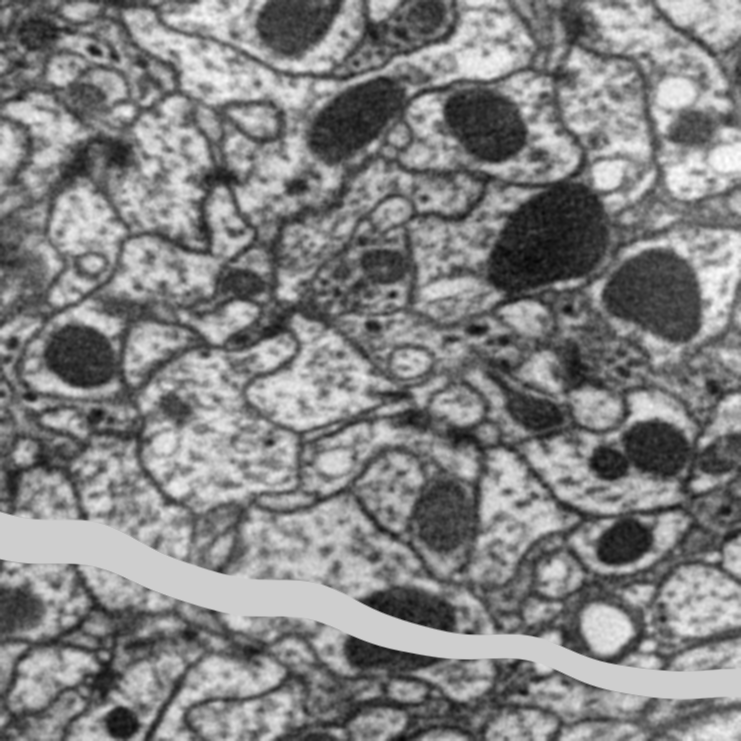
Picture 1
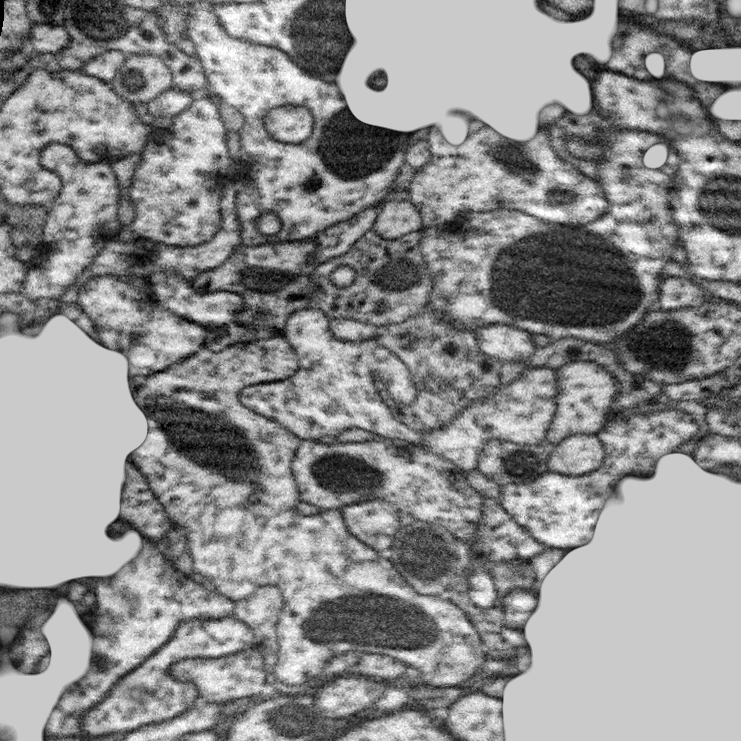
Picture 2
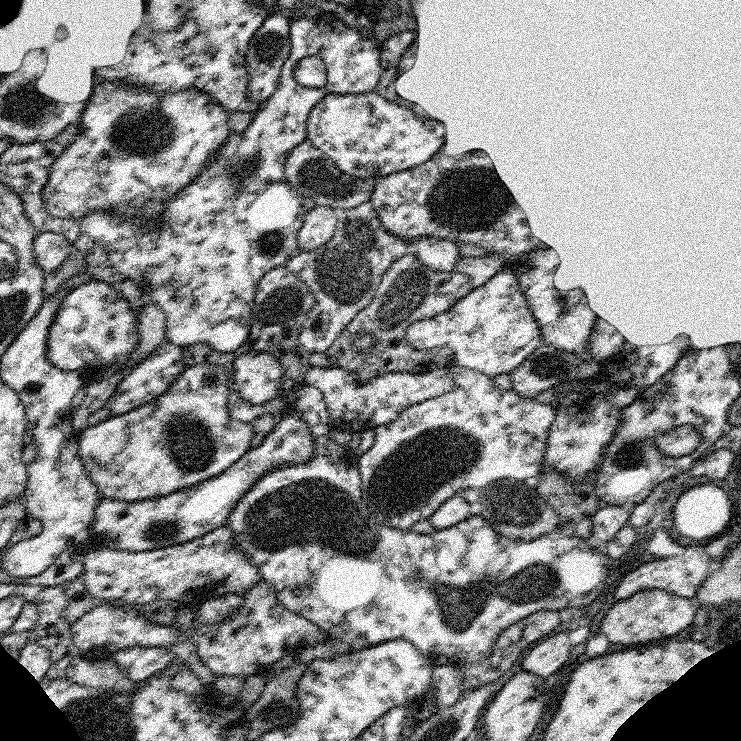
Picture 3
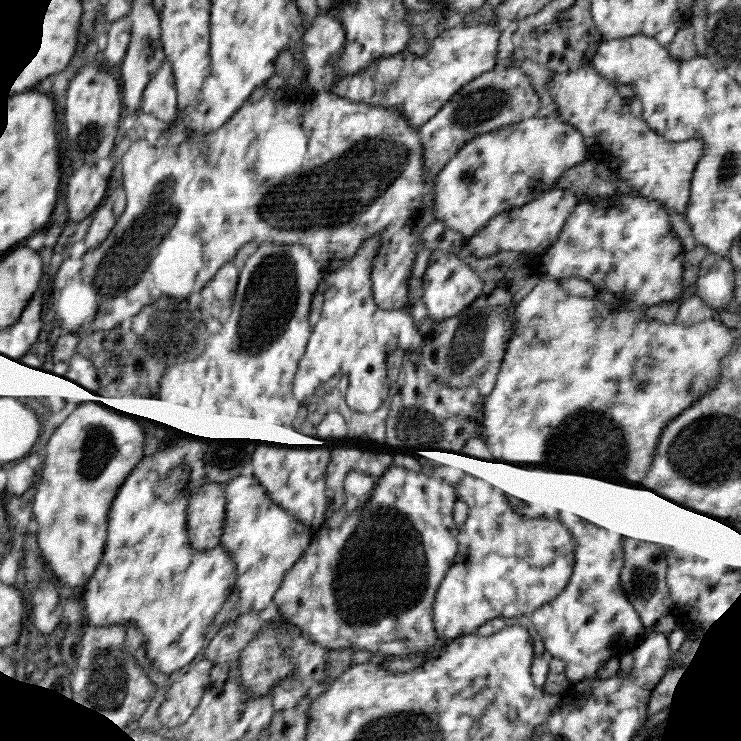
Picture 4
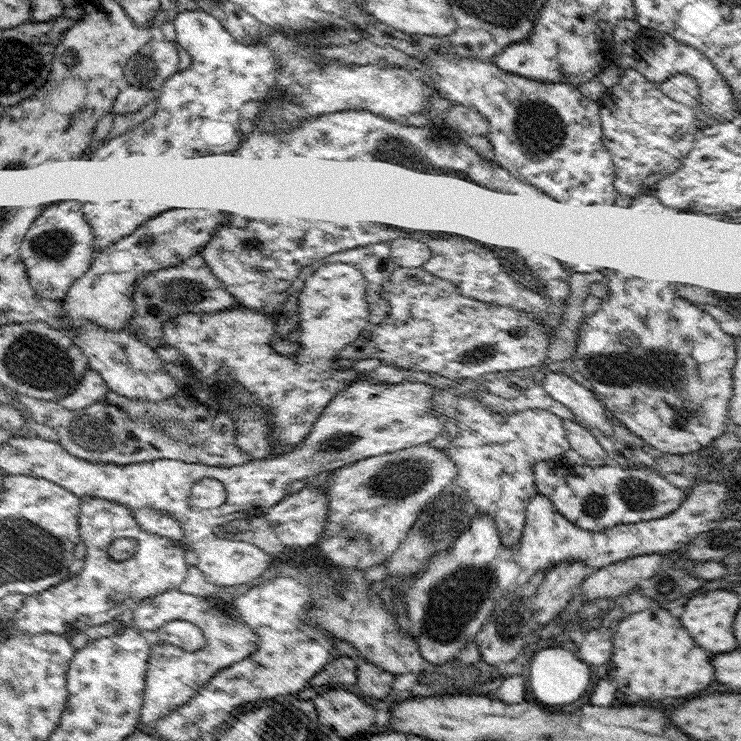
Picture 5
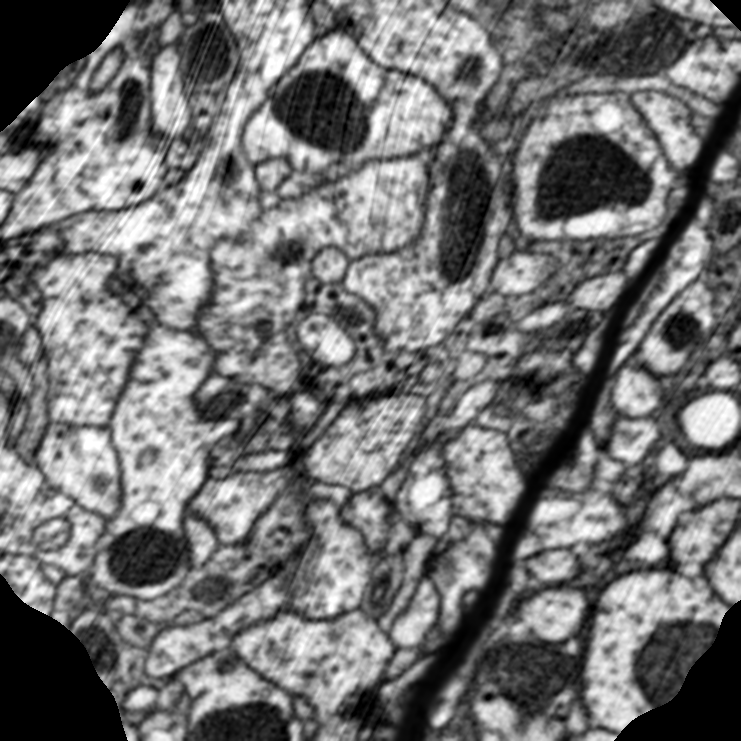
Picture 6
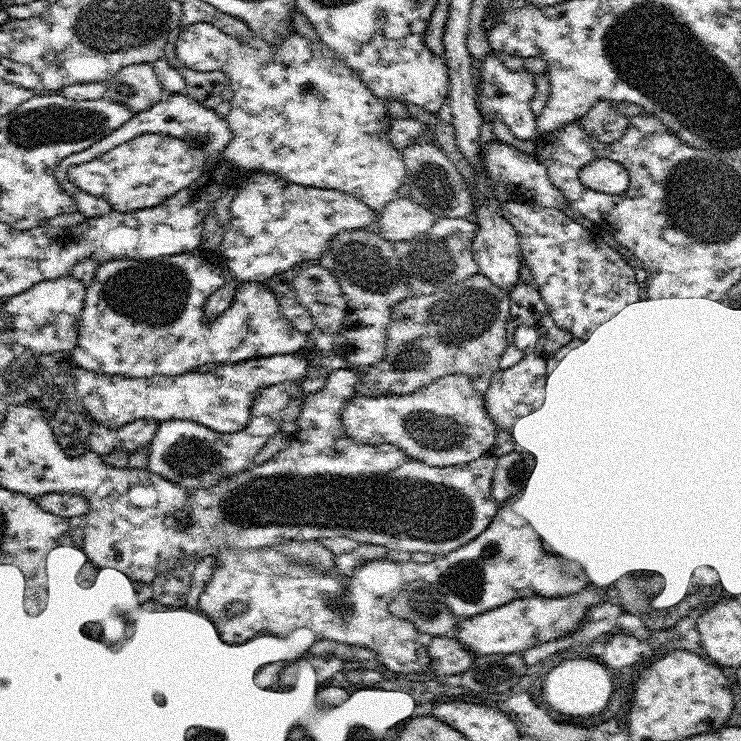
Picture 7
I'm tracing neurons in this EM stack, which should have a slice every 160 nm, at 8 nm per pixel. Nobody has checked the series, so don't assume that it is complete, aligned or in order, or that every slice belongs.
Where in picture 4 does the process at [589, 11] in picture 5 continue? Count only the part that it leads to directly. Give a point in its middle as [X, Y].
[590, 387]

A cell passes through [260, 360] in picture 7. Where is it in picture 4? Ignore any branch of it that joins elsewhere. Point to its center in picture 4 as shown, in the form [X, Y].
[503, 97]

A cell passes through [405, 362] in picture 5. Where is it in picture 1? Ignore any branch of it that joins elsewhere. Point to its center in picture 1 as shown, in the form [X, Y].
[517, 241]

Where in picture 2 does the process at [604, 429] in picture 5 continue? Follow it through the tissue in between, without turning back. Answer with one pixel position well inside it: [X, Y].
[505, 343]

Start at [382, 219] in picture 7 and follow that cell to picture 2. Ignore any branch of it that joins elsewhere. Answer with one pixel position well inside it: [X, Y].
[397, 218]

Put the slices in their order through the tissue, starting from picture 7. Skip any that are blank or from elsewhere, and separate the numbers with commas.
7, 3, 4, 2, 1, 6, 5

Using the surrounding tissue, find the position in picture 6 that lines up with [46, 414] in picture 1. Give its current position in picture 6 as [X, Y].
[162, 620]

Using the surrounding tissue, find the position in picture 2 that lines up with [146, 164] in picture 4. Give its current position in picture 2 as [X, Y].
[298, 653]

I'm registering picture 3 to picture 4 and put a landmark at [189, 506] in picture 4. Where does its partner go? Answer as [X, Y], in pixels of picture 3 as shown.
[608, 343]

